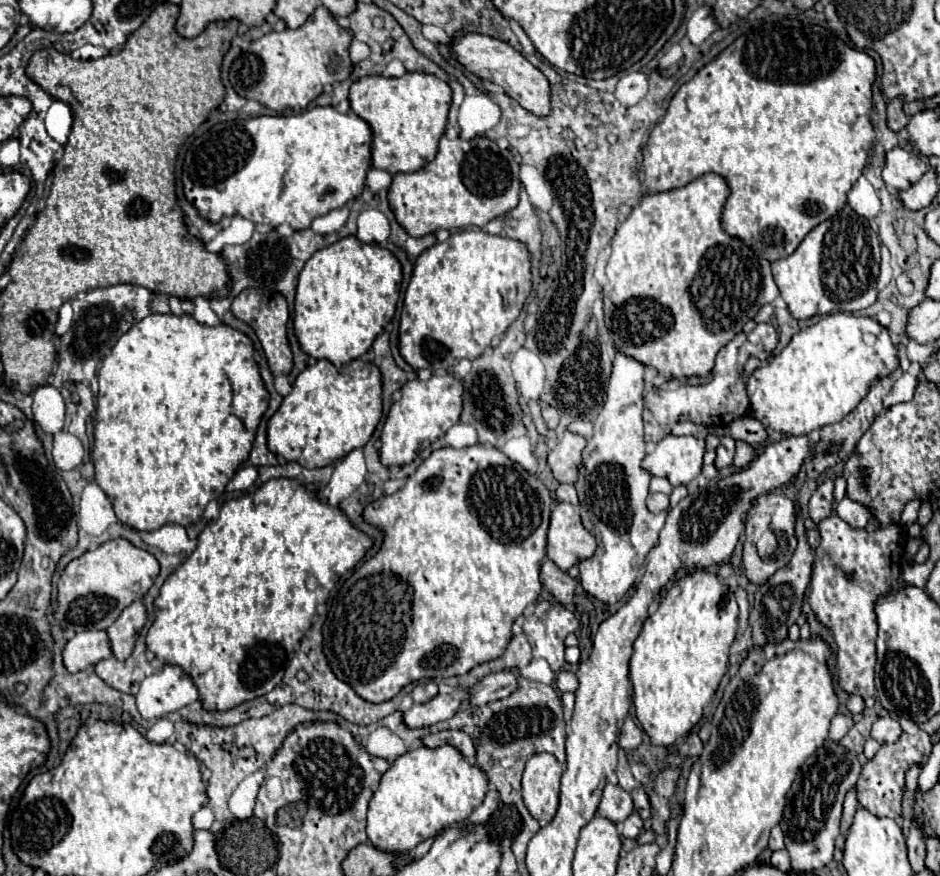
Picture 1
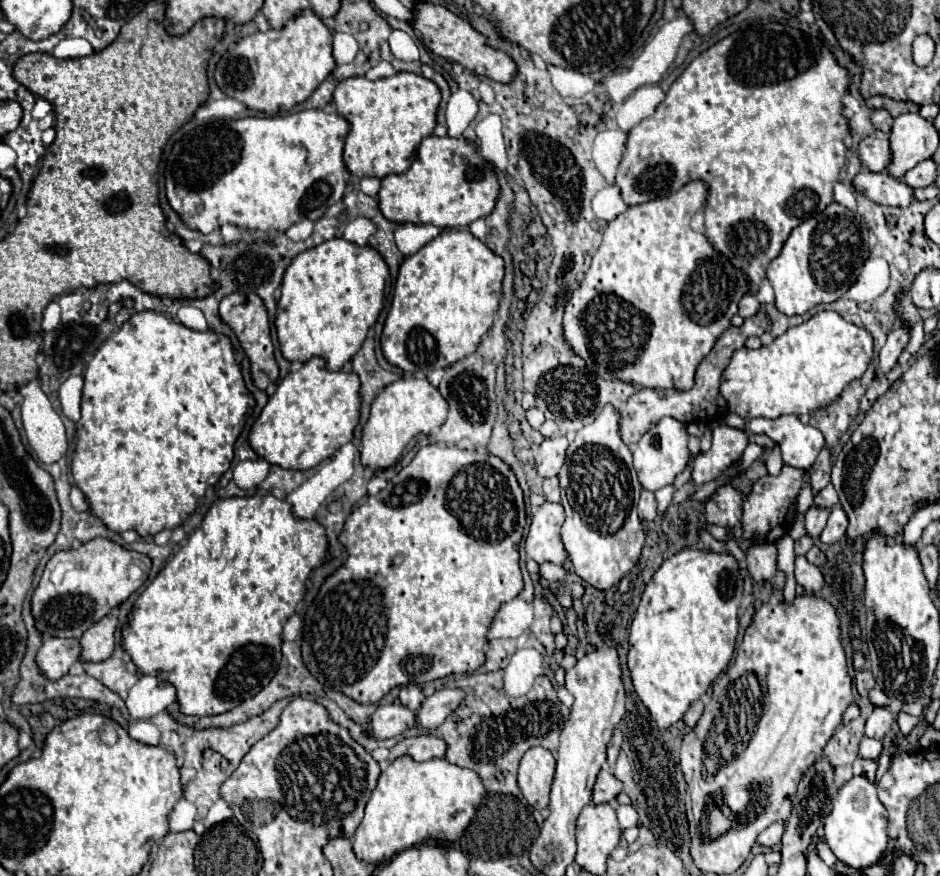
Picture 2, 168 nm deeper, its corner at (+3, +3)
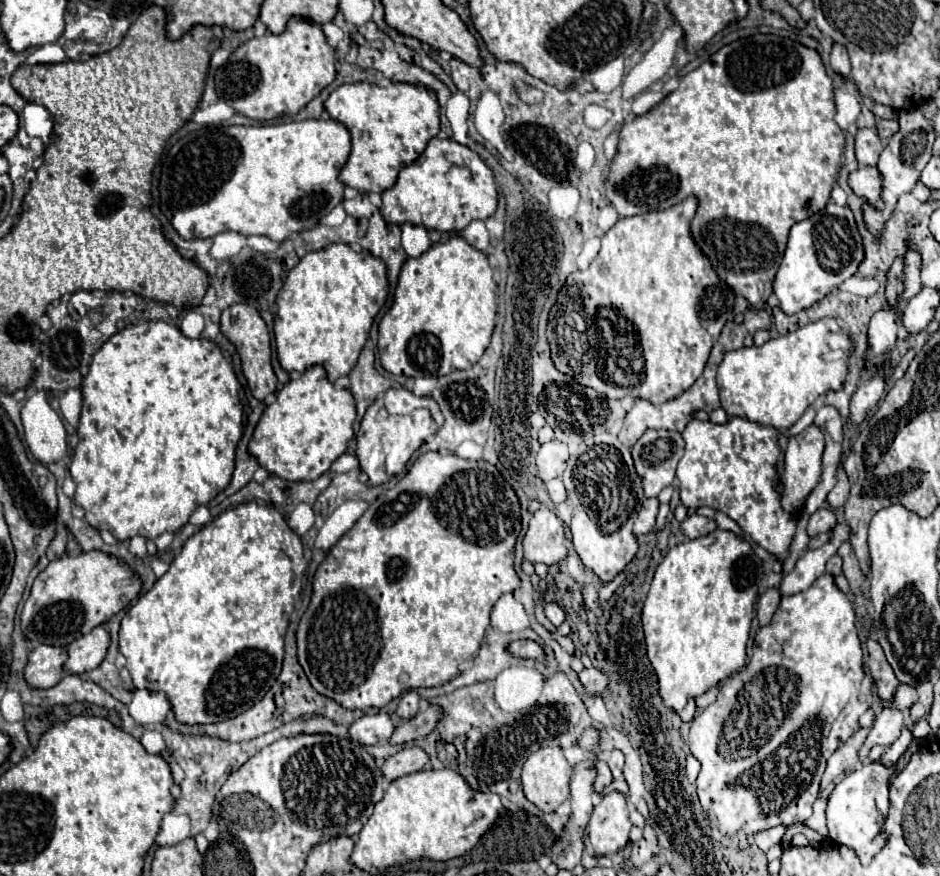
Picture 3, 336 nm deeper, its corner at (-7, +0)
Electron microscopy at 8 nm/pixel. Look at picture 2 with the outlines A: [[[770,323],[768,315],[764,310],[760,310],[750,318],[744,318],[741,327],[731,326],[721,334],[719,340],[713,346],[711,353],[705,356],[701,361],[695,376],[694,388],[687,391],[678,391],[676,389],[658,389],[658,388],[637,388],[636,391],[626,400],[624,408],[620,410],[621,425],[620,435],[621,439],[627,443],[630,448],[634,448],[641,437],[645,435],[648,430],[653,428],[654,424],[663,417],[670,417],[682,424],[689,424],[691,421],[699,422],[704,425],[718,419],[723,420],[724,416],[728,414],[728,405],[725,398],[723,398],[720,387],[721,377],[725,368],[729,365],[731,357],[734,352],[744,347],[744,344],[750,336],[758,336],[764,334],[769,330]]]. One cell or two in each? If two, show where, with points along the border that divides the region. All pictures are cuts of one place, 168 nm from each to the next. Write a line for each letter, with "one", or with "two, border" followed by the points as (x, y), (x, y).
A: one

